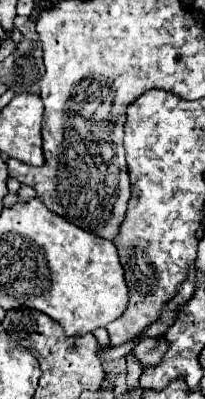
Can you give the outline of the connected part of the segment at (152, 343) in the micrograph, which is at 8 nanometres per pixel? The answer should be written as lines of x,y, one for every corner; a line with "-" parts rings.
146,337
146,339
140,339
130,353
140,361
142,367
154,367
160,363
162,355
166,353
166,347
170,347
170,343
166,343
166,339

